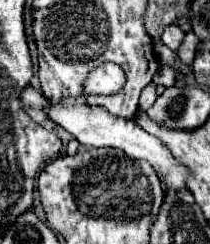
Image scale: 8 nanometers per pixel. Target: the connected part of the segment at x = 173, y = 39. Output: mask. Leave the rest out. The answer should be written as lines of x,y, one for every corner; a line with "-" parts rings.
170,25
162,35
162,43
168,45
172,51
176,51
182,41
184,41
184,31
178,25

